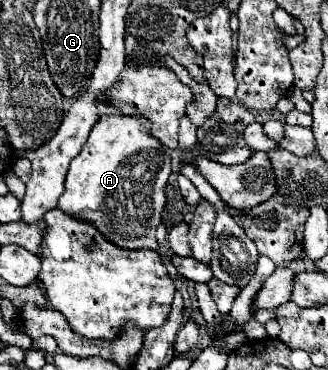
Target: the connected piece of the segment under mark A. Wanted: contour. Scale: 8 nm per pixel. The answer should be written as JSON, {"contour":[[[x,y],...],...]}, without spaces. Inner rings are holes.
{"contour":[[[101,116],[99,122],[93,126],[89,140],[85,142],[83,150],[73,158],[67,180],[65,180],[65,192],[59,198],[59,208],[65,214],[71,214],[77,220],[91,220],[93,226],[111,242],[115,242],[121,248],[149,248],[157,250],[155,231],[162,222],[165,211],[165,184],[171,174],[171,156],[167,148],[149,132],[151,120],[145,116]],[[125,208],[153,208],[153,212],[133,212],[128,214]],[[153,214],[153,218],[135,218],[135,216],[147,216]]]}

